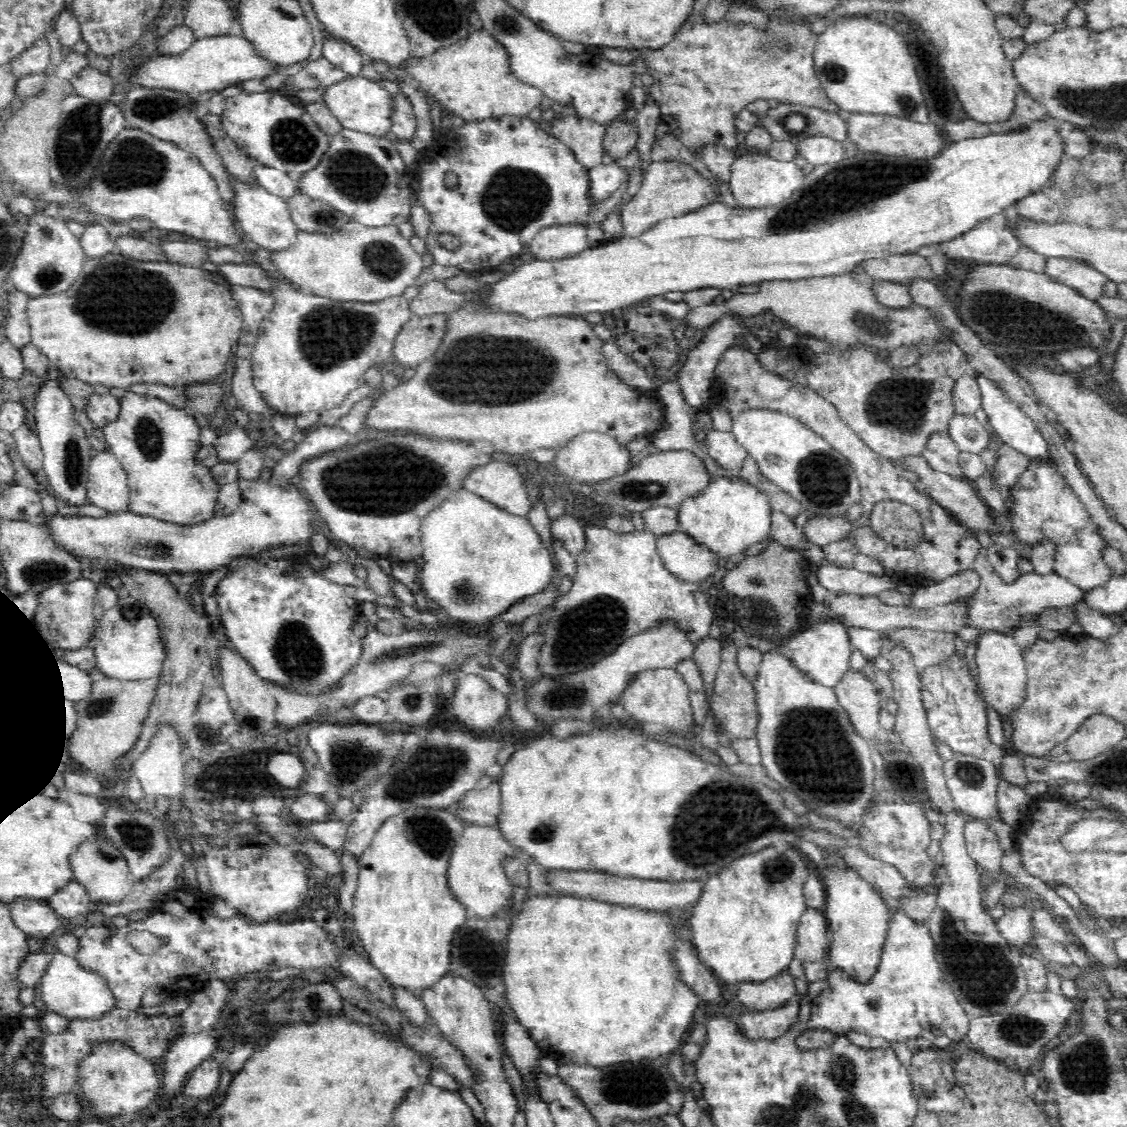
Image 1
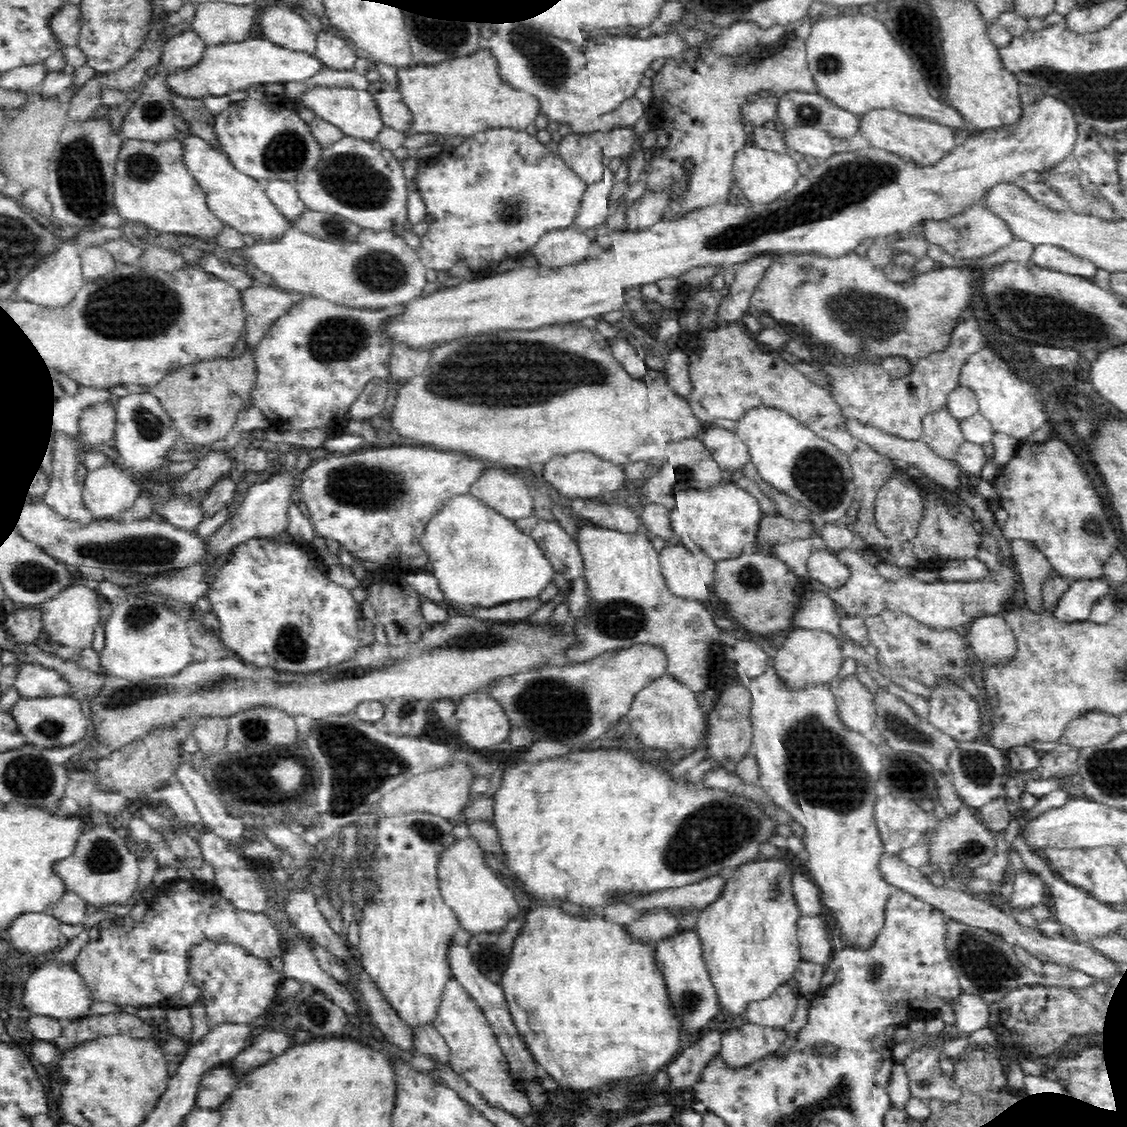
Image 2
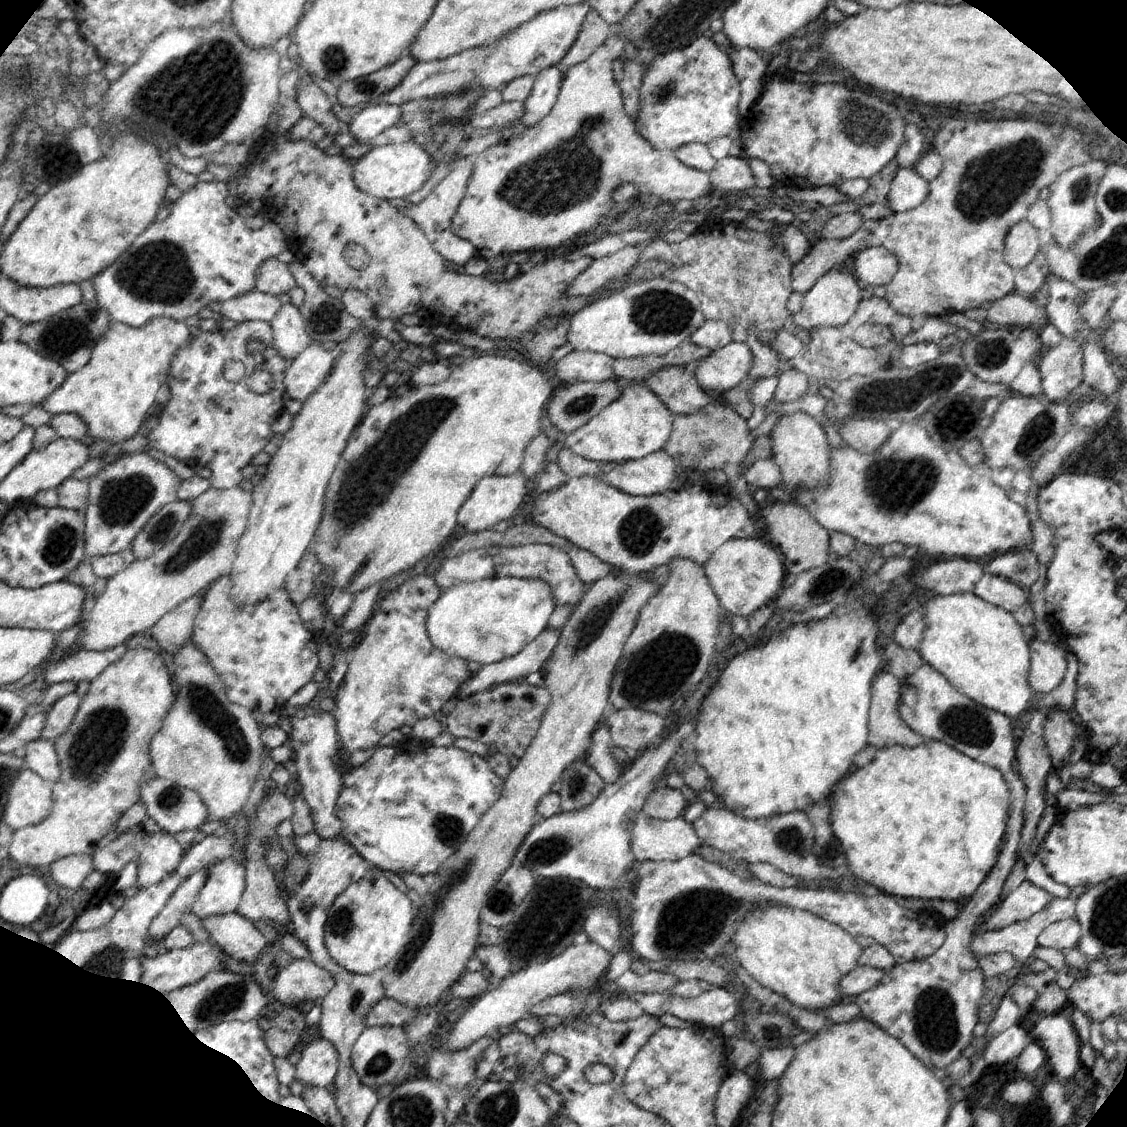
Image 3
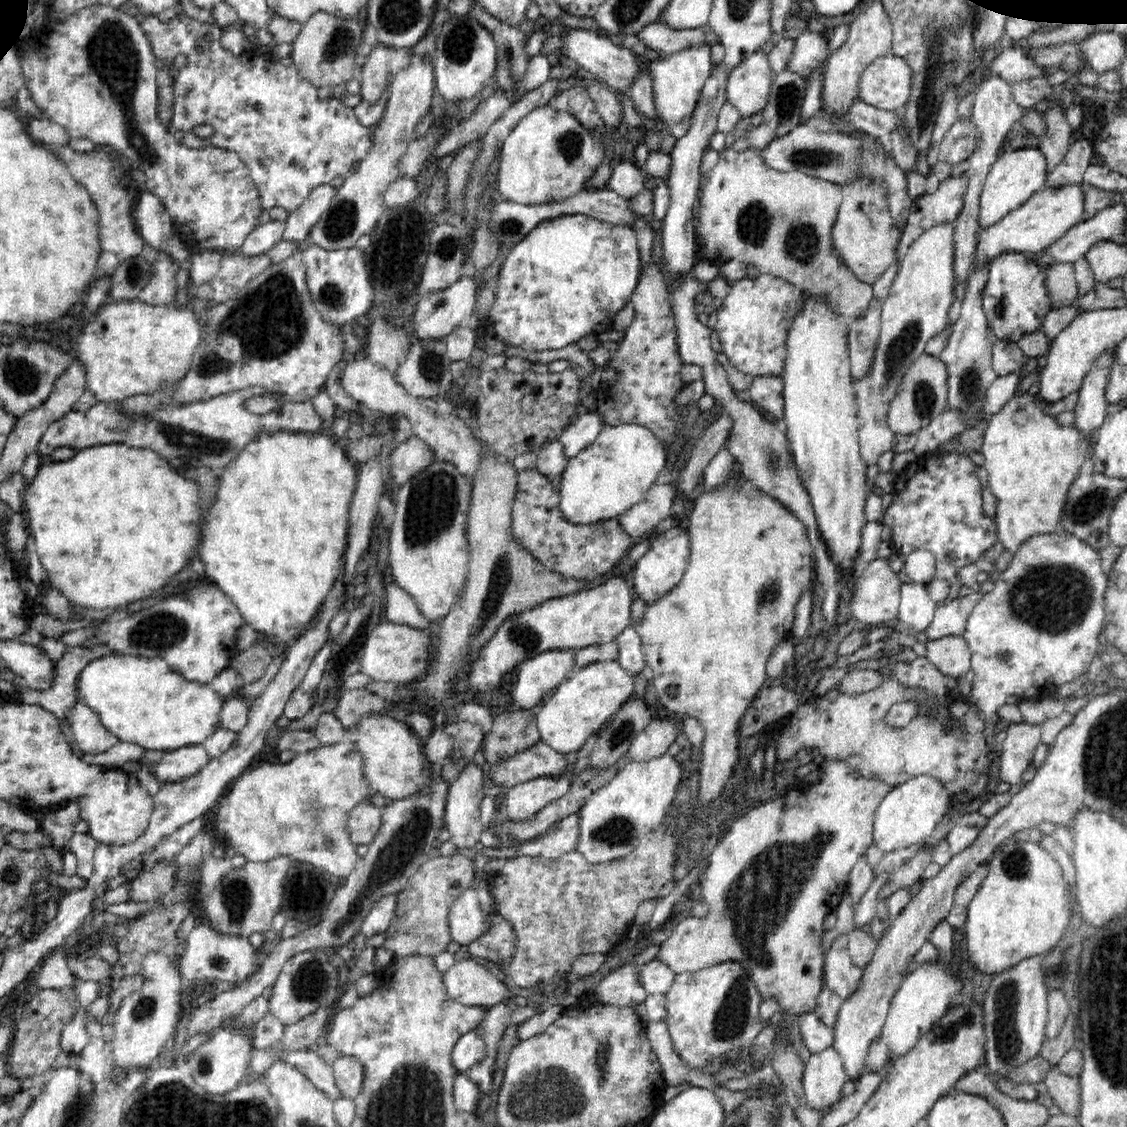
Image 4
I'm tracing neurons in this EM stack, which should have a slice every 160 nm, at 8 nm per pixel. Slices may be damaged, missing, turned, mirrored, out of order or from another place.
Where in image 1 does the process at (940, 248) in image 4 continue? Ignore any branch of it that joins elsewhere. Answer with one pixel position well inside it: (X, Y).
(361, 264)

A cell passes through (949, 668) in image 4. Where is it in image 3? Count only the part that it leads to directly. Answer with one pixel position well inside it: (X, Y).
(274, 276)

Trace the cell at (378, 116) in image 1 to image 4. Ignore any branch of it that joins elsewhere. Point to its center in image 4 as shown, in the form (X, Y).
(1070, 356)

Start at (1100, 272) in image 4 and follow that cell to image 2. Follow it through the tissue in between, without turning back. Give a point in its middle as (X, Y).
(187, 47)

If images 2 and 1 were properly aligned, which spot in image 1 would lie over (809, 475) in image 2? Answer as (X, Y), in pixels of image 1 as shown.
(811, 482)

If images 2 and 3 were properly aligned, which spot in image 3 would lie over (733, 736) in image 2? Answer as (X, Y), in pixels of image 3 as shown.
(797, 531)

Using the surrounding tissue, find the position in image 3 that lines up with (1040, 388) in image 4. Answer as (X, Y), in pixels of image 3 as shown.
(66, 463)

